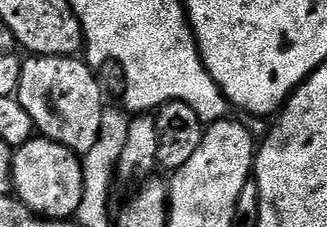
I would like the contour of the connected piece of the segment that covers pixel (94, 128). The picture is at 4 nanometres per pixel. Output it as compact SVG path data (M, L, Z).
M33 55L22 66L18 98L26 106L26 114L30 114L37 133L43 139L66 146L81 158L98 142L106 107L104 92L95 75L83 59L70 56Z

